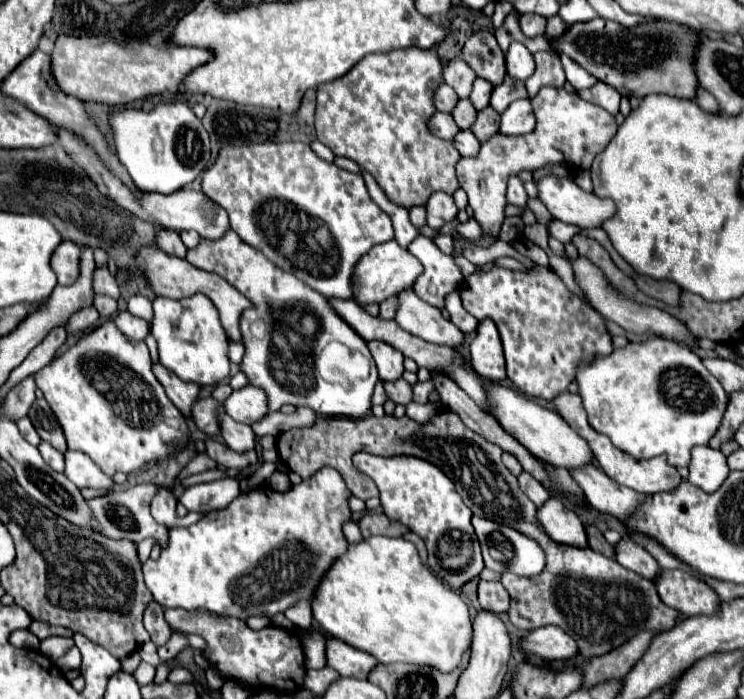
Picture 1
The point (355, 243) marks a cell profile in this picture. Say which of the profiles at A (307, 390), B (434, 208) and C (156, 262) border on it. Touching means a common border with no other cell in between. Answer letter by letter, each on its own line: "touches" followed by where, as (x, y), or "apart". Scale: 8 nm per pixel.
A: touches (277, 265)
B: apart
C: apart

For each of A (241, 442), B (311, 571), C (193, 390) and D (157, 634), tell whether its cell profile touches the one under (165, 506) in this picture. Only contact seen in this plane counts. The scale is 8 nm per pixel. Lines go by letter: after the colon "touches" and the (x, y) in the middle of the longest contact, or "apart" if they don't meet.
A: apart
B: touches (187, 525)
C: apart
D: apart

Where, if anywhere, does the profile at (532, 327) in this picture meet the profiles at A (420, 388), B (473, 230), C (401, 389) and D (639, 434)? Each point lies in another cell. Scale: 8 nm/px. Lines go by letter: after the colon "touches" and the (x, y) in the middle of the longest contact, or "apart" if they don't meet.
A: apart
B: apart
C: apart
D: touches (592, 361)

